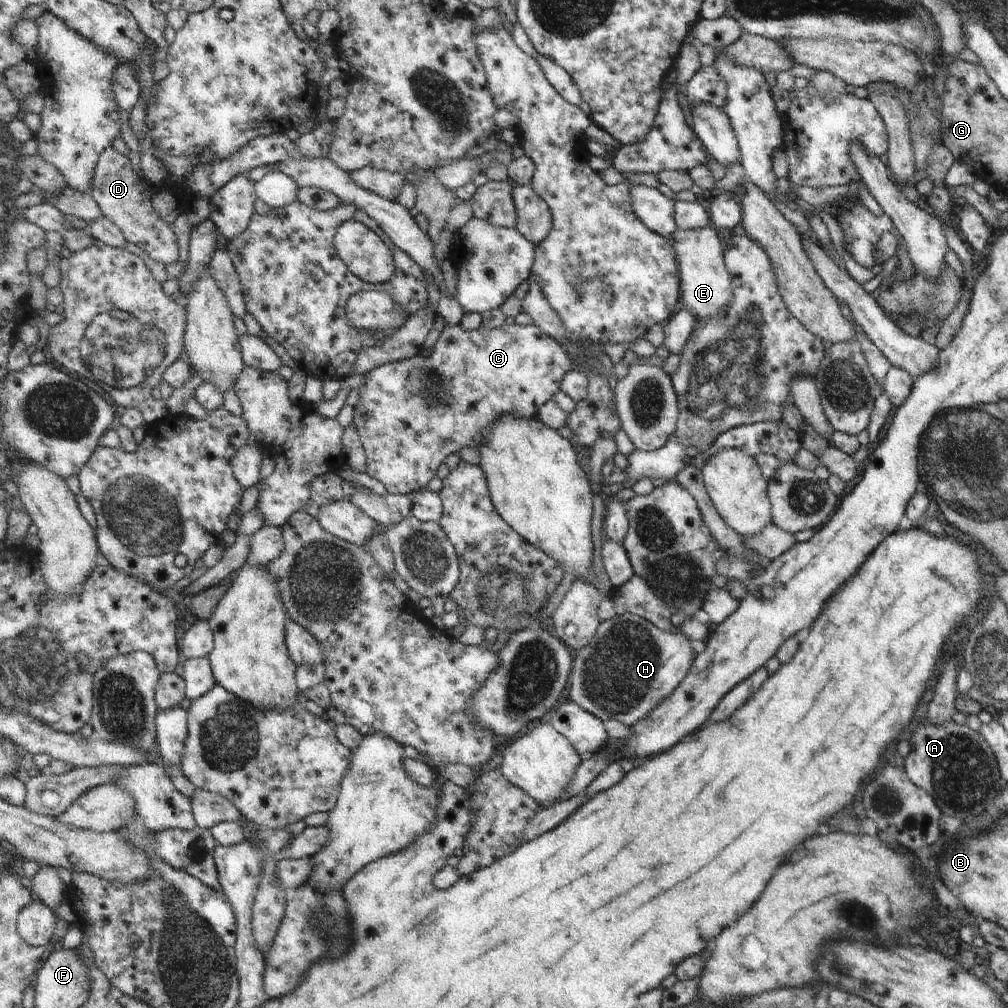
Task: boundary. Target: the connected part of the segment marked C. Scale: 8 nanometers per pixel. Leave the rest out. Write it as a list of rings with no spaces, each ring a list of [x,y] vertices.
[[[445,325],[435,346],[431,348],[429,357],[416,356],[399,362],[392,362],[368,372],[365,375],[365,384],[359,388],[359,403],[353,406],[353,422],[360,434],[362,444],[367,455],[366,473],[371,478],[381,481],[392,495],[409,495],[427,488],[427,484],[437,476],[437,466],[445,462],[447,456],[453,454],[453,440],[459,442],[461,446],[476,447],[482,443],[482,438],[489,435],[489,430],[498,423],[505,415],[515,415],[524,419],[532,419],[537,416],[539,409],[547,404],[551,398],[555,398],[557,390],[560,390],[561,382],[566,378],[566,374],[575,368],[574,360],[568,355],[562,344],[543,332],[539,325],[505,325],[493,330],[481,327],[472,331],[463,330],[459,325]]]

